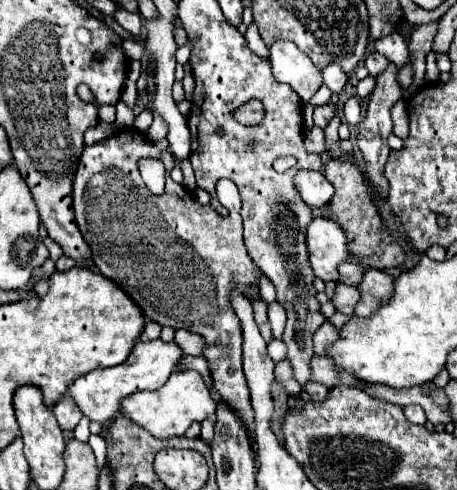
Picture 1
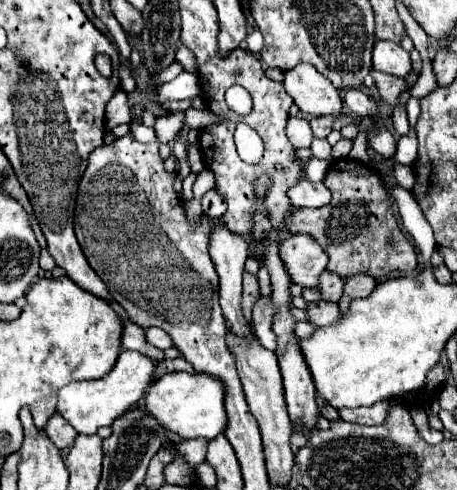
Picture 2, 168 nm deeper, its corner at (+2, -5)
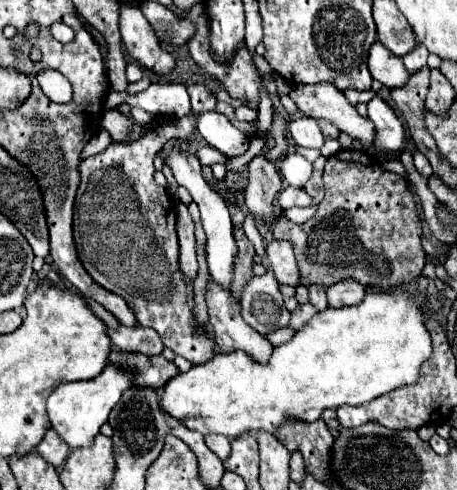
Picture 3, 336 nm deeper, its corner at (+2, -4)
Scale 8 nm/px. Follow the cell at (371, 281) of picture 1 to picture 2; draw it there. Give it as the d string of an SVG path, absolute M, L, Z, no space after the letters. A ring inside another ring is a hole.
M352 275L352 277L346 277L344 279L344 293L338 301L338 307L340 307L340 313L346 313L348 311L348 305L350 301L354 299L360 299L360 297L368 297L374 289L376 281L370 279L368 275Z

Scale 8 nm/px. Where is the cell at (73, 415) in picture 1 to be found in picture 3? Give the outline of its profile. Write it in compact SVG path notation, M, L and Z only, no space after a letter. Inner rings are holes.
M50 428L50 430L44 434L42 442L38 444L36 452L38 452L40 456L44 456L44 460L46 460L46 462L50 462L52 466L60 468L60 466L64 464L66 456L68 456L70 448L68 448L68 446L66 446L66 442L62 442L62 440L58 438L58 434L54 434L54 430Z

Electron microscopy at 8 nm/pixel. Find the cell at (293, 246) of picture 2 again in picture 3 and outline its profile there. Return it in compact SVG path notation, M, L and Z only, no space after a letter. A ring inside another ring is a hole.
M272 240L266 248L268 260L270 260L270 270L274 272L276 280L280 284L290 284L290 286L300 286L298 278L298 260L294 258L294 248L286 240Z

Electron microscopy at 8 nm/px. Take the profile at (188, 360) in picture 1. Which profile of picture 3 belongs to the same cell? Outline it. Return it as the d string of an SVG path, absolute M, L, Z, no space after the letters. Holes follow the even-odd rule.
M122 350L110 352L110 362L126 368L138 368L136 384L142 388L158 390L170 378L174 378L180 370L174 362L168 362L164 356L144 356L144 354L130 354Z

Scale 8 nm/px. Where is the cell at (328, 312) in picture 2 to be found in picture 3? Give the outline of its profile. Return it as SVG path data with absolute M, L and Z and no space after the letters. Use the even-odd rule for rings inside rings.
M300 304L294 312L292 312L292 318L290 318L290 328L294 330L300 330L302 324L306 324L314 314L318 314L318 310L314 310L314 306L308 304Z

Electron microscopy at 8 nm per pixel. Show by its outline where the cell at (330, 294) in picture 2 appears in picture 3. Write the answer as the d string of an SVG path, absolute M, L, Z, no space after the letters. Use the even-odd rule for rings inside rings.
M310 286L310 304L314 304L318 310L326 310L328 308L328 300L326 300L326 286Z

